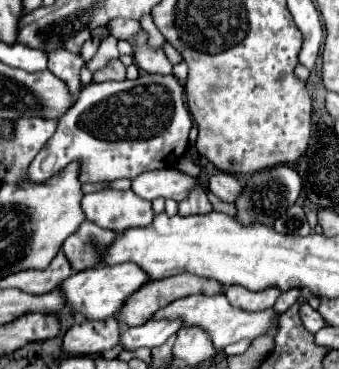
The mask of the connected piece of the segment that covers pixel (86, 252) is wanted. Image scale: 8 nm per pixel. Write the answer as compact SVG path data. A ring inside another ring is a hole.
M85 220L79 230L75 230L63 242L63 254L67 256L71 268L75 272L95 268L103 262L103 252L121 236L121 232L99 228L95 222Z

